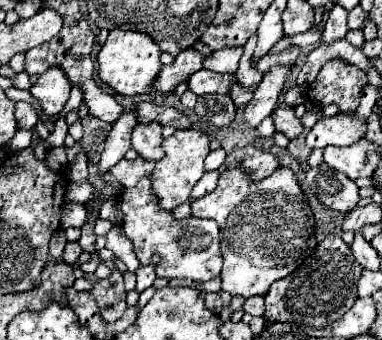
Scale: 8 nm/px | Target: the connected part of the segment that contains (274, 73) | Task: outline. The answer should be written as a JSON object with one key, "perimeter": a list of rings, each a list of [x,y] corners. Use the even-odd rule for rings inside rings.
{"perimeter":[[[275,65],[265,73],[263,81],[259,83],[257,91],[253,93],[253,99],[249,101],[249,105],[243,111],[243,119],[251,127],[257,127],[267,115],[271,115],[287,79],[291,77],[291,71],[293,71],[291,65]]]}

